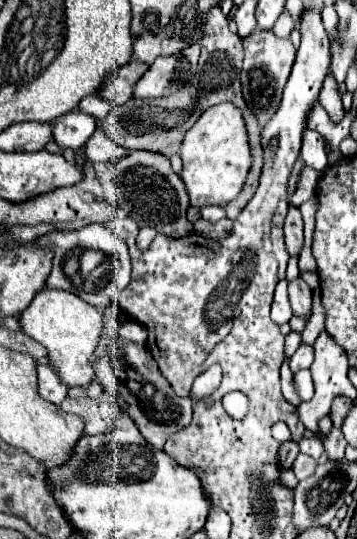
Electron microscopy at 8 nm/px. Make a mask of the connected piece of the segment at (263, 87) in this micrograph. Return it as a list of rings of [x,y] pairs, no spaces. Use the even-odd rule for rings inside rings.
[[[252,32],[244,38],[244,66],[240,72],[242,78],[242,94],[246,100],[246,106],[256,114],[260,128],[268,124],[268,120],[278,110],[284,84],[290,76],[296,48],[290,44],[288,38],[276,38],[274,32]]]

